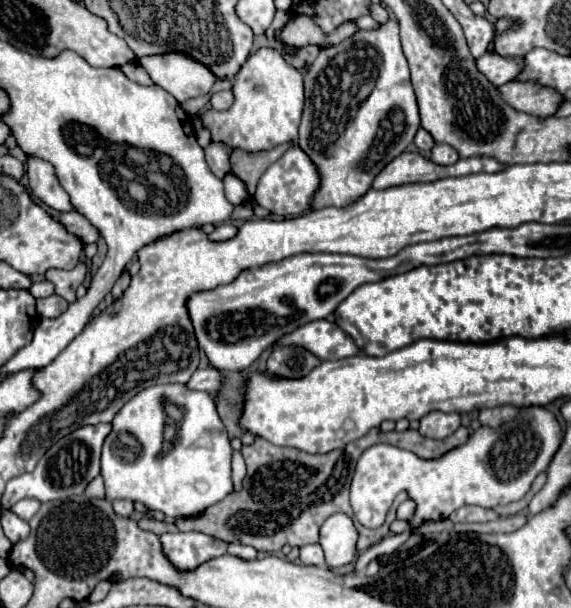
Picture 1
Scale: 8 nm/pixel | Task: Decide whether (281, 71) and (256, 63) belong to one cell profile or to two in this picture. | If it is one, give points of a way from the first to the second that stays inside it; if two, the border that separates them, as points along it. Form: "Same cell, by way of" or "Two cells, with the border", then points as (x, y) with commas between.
Same cell, by way of (269, 69)

